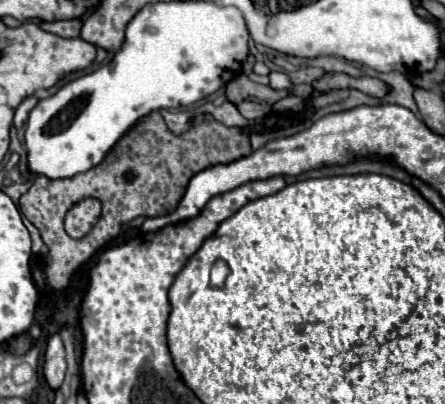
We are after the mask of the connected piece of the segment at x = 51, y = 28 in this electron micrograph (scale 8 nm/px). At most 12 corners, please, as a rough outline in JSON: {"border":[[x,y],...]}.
{"border":[[83,20],[41,22],[45,32],[79,38]]}

